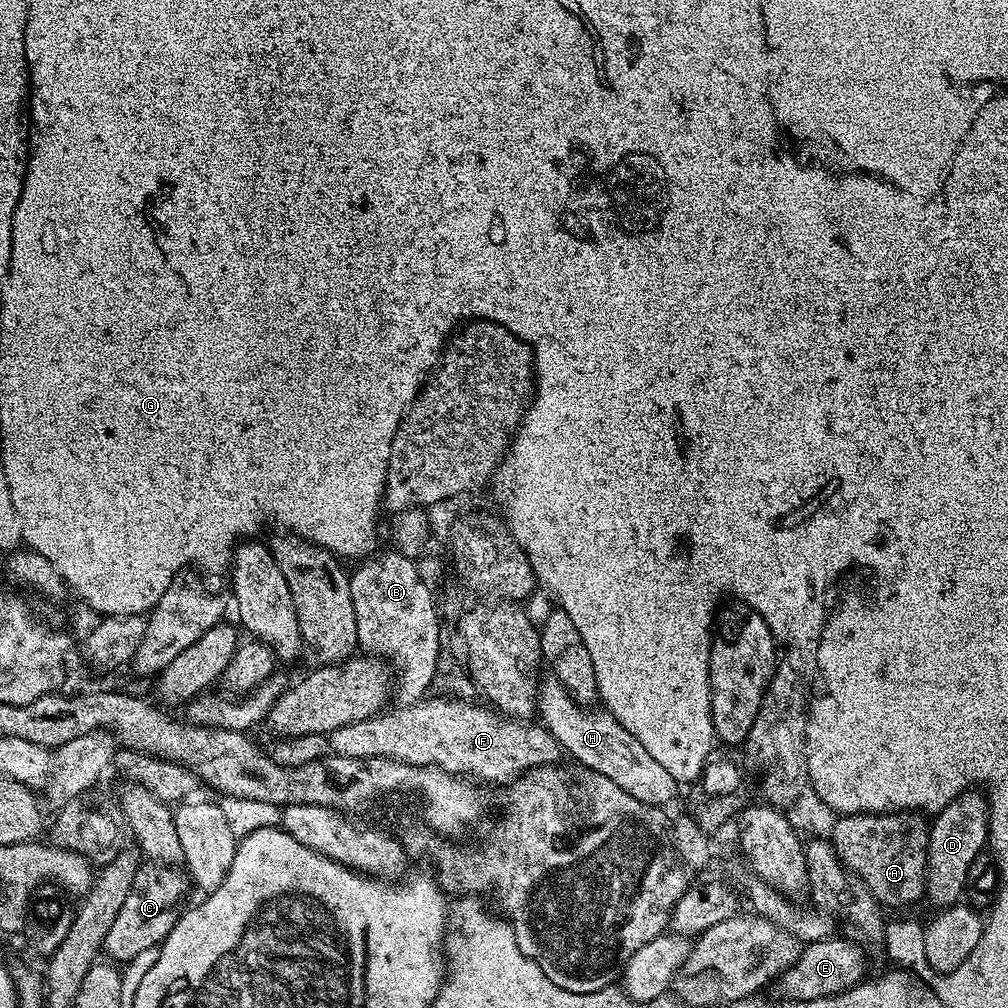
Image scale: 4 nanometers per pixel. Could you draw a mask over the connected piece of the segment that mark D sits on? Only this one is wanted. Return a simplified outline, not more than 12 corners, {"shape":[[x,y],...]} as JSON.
{"shape":[[969,790],[928,830],[926,896],[965,899],[970,862],[990,840],[988,798]]}

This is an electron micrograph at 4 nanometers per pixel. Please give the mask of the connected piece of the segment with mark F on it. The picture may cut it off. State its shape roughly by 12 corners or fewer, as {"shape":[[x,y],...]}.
{"shape":[[464,704],[396,706],[330,734],[500,786],[561,763],[543,723]]}

